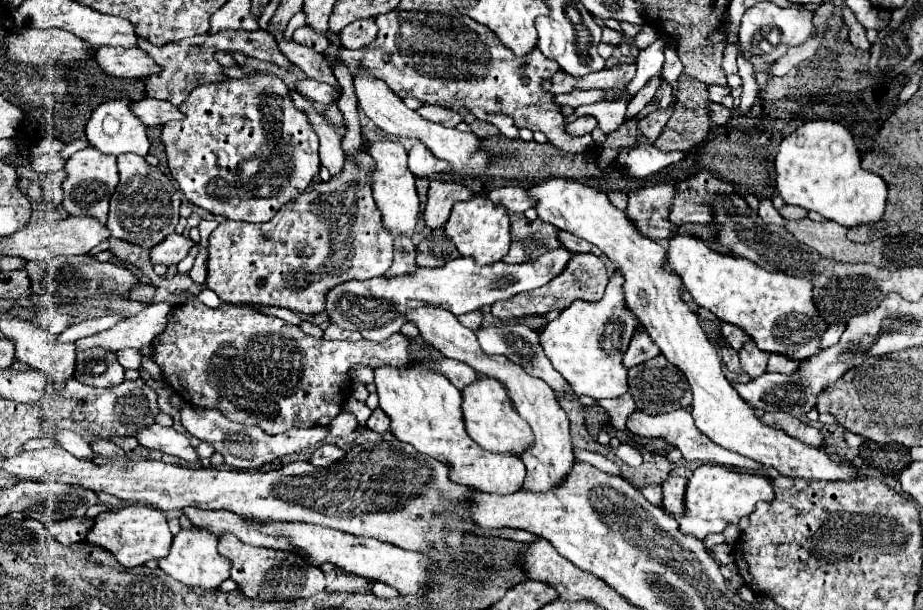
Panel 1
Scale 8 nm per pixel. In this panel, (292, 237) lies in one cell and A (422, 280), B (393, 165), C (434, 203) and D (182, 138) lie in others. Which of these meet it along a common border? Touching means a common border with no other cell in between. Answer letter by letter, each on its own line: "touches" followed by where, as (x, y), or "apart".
A: touches (346, 281)
B: touches (378, 206)
C: apart
D: touches (273, 216)

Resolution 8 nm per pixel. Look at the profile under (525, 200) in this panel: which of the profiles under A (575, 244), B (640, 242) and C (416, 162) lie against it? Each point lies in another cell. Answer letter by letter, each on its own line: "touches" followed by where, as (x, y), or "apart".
A: apart
B: touches (532, 196)
C: apart

